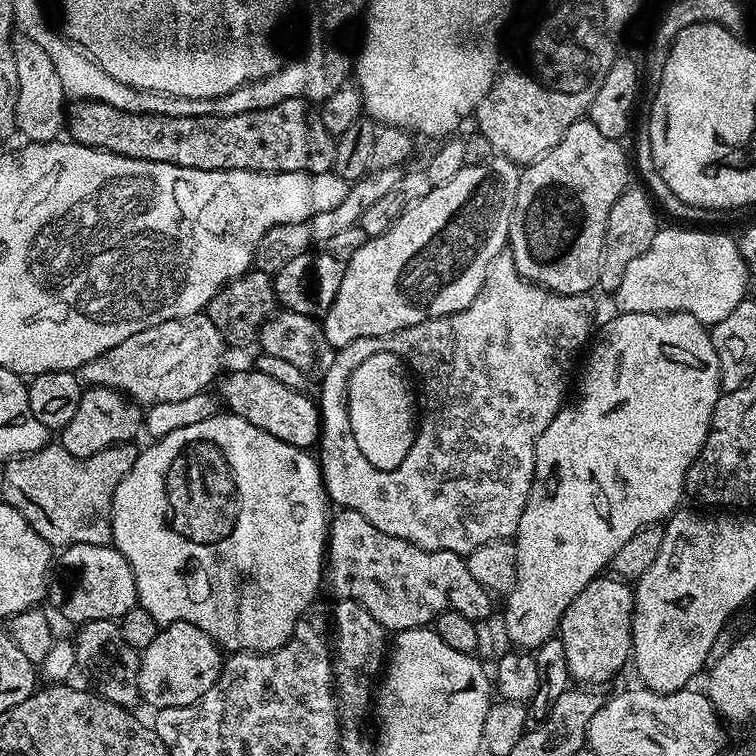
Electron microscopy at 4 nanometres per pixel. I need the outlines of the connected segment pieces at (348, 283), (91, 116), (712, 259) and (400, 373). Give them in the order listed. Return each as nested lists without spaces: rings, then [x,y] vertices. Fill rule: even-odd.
[[[503,158],[489,159],[487,164],[465,164],[464,168],[459,170],[454,178],[451,178],[445,184],[435,185],[430,190],[430,194],[426,194],[426,198],[422,198],[418,203],[406,209],[382,235],[369,238],[362,247],[354,250],[354,254],[347,257],[342,286],[338,286],[338,294],[334,294],[334,302],[330,306],[330,310],[324,313],[322,317],[322,327],[326,334],[328,345],[334,350],[345,348],[350,346],[350,342],[354,342],[358,338],[389,336],[398,330],[409,328],[411,324],[417,324],[423,320],[438,318],[439,316],[449,316],[455,312],[466,310],[466,306],[470,306],[470,302],[474,302],[478,290],[482,290],[482,282],[486,282],[486,274],[488,273],[490,262],[494,262],[494,258],[498,258],[505,251],[510,222],[514,214],[514,198],[518,198],[520,174],[521,169],[517,164],[512,160]]]
[[[290,98],[278,102],[269,108],[262,110],[254,110],[253,112],[233,111],[232,116],[155,116],[154,113],[148,112],[143,116],[140,112],[123,112],[120,108],[115,108],[112,104],[103,104],[103,99],[95,100],[77,99],[72,108],[69,107],[66,112],[66,132],[72,136],[71,139],[78,144],[85,144],[91,148],[102,148],[105,152],[113,152],[119,156],[126,158],[134,158],[135,160],[149,160],[150,162],[170,162],[177,164],[183,168],[197,168],[198,170],[218,170],[223,172],[225,168],[233,168],[234,170],[246,170],[247,172],[302,172],[305,174],[322,174],[323,172],[333,171],[333,162],[335,158],[336,141],[334,136],[327,132],[322,124],[322,118],[319,111],[313,110],[308,116],[309,101],[305,99]]]
[[[661,227],[650,242],[650,250],[630,262],[622,282],[616,287],[614,299],[620,312],[689,312],[706,326],[715,326],[749,295],[748,261],[744,259],[739,243],[720,232],[691,232],[691,227]]]
[[[383,352],[370,354],[348,379],[348,417],[354,442],[366,454],[366,462],[378,470],[394,470],[402,466],[418,431],[418,396],[408,385],[405,361]]]

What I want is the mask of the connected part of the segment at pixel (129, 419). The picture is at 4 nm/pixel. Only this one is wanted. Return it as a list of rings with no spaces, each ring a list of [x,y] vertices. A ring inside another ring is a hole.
[[[88,386],[81,391],[78,410],[67,426],[59,429],[58,443],[78,458],[98,454],[115,444],[135,441],[144,427],[145,409],[113,388]]]

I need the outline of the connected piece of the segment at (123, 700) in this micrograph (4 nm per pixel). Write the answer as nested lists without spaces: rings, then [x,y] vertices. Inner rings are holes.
[[[88,620],[85,624],[79,625],[75,629],[74,643],[76,645],[76,662],[81,669],[92,675],[94,683],[100,687],[100,692],[105,701],[109,704],[117,704],[119,708],[135,709],[135,704],[141,703],[140,691],[136,685],[136,675],[140,669],[140,652],[135,648],[131,648],[126,642],[126,638],[122,638],[120,625],[116,620]]]

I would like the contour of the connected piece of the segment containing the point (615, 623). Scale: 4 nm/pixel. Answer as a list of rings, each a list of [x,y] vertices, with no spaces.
[[[601,574],[584,587],[582,594],[570,602],[564,617],[560,619],[558,639],[566,646],[568,675],[577,685],[600,686],[612,680],[629,663],[632,655],[632,598],[634,592],[625,581],[612,574]]]

